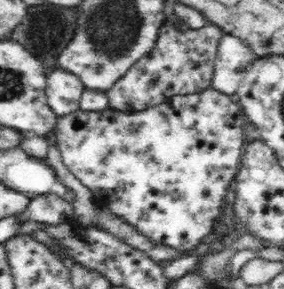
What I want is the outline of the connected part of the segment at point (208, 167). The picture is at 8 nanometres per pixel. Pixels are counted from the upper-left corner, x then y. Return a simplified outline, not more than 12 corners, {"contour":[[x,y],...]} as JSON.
{"contour":[[211,86],[48,133],[154,240],[212,234],[247,122]]}

